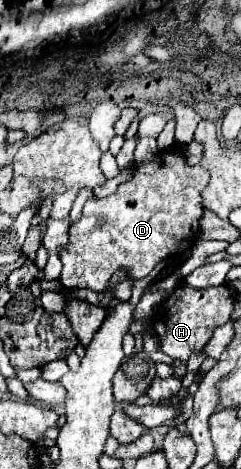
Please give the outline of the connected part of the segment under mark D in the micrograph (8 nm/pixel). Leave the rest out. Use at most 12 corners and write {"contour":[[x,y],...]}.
{"contour":[[179,153],[91,197],[61,249],[67,289],[107,291],[191,249],[209,171]]}

